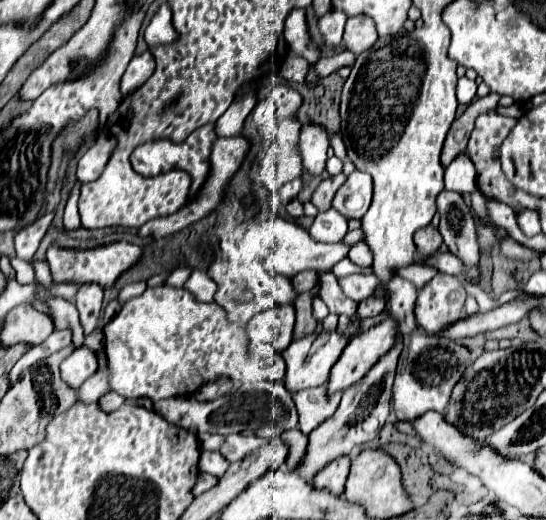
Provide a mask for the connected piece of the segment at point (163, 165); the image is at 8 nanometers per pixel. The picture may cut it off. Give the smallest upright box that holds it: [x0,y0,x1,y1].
[131,124,217,198]

